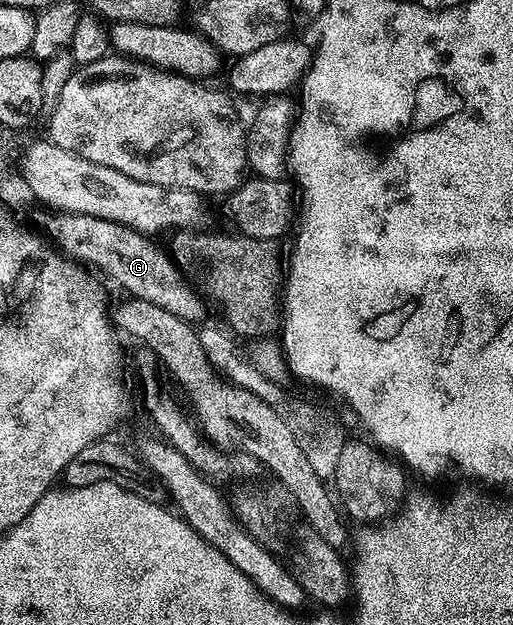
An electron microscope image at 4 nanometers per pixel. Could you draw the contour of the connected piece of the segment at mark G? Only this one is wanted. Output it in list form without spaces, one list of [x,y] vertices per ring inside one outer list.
[[[64,210],[47,212],[43,218],[43,230],[42,233],[50,239],[53,246],[55,241],[54,249],[58,253],[84,267],[96,266],[124,290],[124,295],[157,304],[190,324],[198,323],[196,321],[202,316],[204,299],[181,277],[170,253],[164,247],[162,250],[143,231],[113,220]]]

